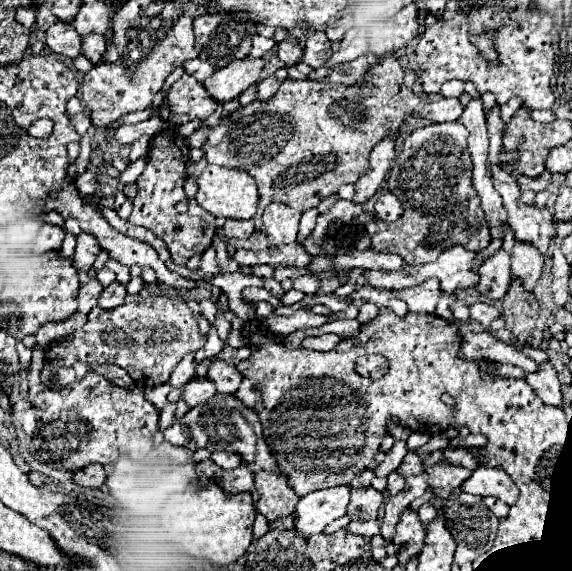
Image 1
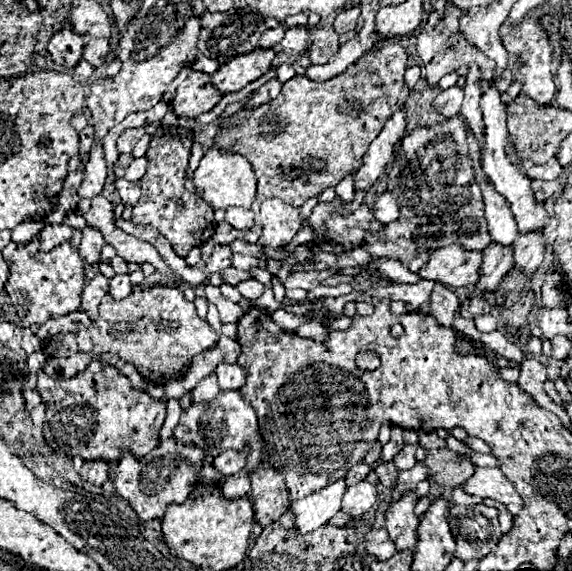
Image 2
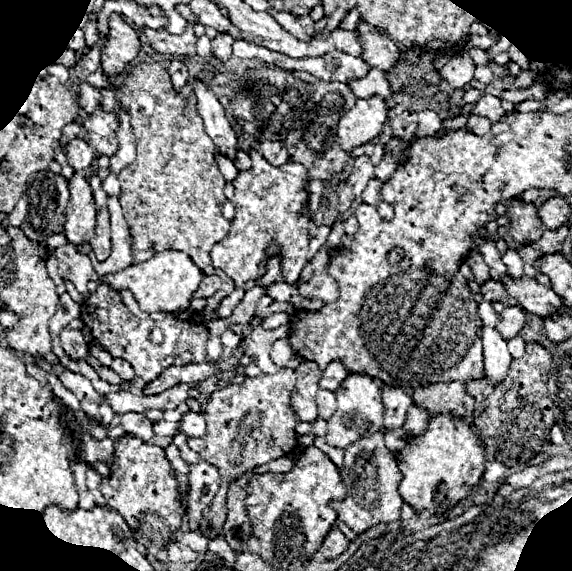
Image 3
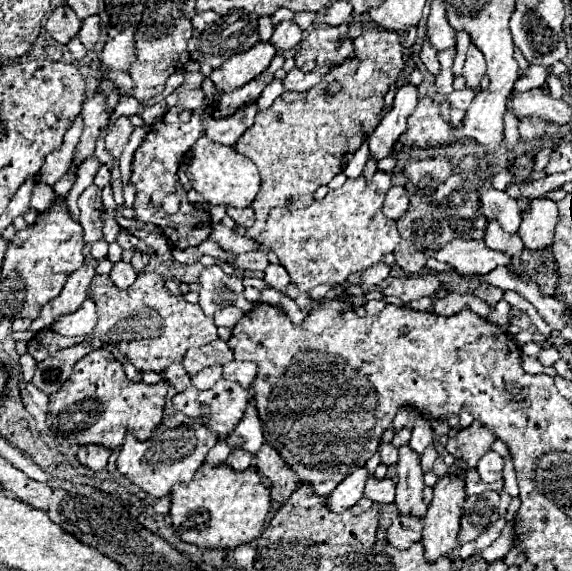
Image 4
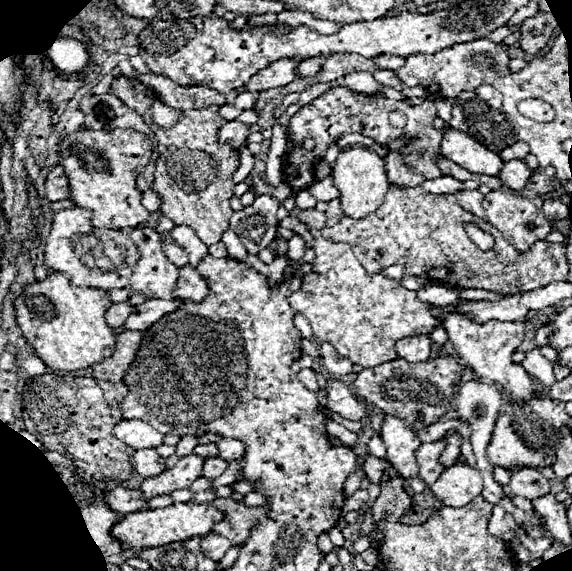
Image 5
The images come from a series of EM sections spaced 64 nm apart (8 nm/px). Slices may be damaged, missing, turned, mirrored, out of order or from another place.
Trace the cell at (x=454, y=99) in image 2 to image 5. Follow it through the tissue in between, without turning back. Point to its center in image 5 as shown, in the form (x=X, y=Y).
(x=541, y=370)

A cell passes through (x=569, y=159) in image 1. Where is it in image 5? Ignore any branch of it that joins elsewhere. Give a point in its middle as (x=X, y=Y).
(x=554, y=514)

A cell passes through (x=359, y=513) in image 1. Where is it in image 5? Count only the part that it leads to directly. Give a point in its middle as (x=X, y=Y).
(x=148, y=465)

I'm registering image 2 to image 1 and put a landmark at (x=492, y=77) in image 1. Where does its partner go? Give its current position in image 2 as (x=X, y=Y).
(x=490, y=67)

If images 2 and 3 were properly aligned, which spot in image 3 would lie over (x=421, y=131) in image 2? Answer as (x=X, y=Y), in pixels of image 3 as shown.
(x=230, y=90)

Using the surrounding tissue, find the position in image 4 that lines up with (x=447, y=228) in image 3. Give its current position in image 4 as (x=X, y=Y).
(x=421, y=391)

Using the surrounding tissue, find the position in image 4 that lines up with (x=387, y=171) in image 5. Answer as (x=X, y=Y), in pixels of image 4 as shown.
(x=227, y=145)

